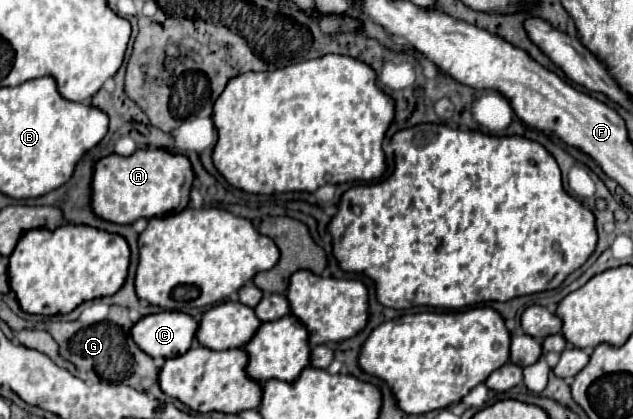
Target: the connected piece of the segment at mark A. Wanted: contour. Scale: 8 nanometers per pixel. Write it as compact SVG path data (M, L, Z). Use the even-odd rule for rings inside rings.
M135 150L123 158L117 154L97 160L91 180L93 212L115 224L131 224L137 218L155 218L187 208L193 170L187 156L169 154L167 150Z

